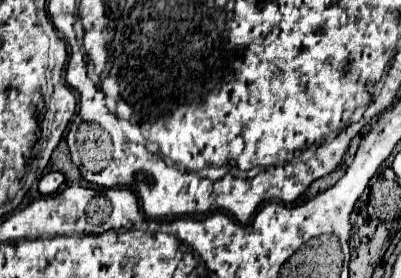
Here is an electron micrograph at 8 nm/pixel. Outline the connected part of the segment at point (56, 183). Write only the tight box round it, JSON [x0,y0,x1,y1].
[38,171,64,195]

